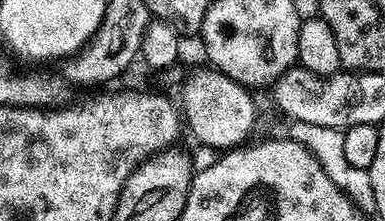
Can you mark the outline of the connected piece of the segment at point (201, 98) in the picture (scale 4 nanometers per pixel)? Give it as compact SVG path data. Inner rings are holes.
M192 69L186 75L181 86L181 114L185 119L186 129L187 126L191 129L199 146L210 146L216 152L226 152L248 141L247 136L255 126L255 102L251 99L252 91L248 87L225 76L220 70L206 69Z

